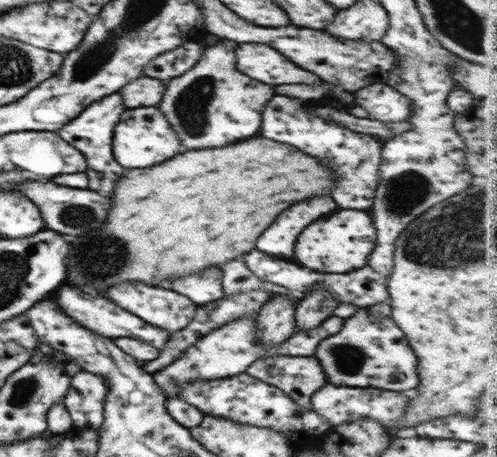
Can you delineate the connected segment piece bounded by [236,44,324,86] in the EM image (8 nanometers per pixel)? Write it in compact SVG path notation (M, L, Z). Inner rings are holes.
M240 44L236 48L236 60L242 74L264 84L324 84L318 76L288 62L288 58L270 46Z

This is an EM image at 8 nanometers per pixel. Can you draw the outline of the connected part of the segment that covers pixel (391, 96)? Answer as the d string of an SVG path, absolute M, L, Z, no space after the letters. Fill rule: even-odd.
M386 83L361 88L353 95L356 104L380 122L402 122L412 114L411 99L396 92L395 88L387 86Z

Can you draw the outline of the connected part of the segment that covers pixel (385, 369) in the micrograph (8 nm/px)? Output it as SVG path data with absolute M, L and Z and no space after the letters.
M376 304L360 308L353 316L344 320L340 332L320 341L316 356L326 372L327 382L336 386L354 388L377 388L410 393L419 385L416 374L416 356L408 346L404 332L394 324L390 306Z

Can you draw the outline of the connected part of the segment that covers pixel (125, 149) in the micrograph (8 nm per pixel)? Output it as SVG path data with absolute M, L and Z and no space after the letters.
M146 106L126 109L120 114L120 122L114 130L114 158L118 164L124 168L148 168L184 152L180 150L180 140L172 132L167 118L160 112L157 106Z

